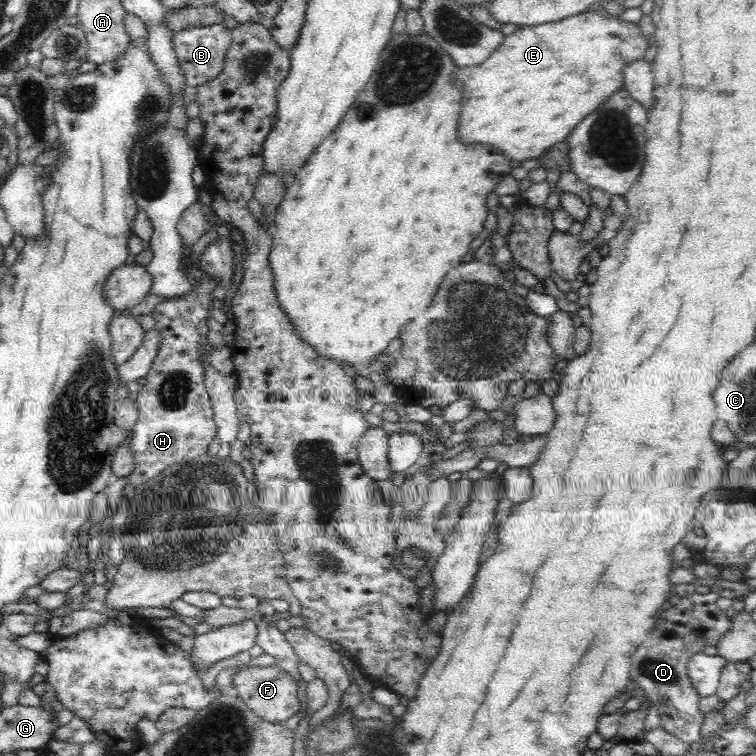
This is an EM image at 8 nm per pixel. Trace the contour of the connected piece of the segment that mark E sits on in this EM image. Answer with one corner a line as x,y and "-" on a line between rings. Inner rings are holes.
599,8
554,23
518,29
506,36
504,44
484,64
460,67
454,74
464,86
458,136
464,144
482,142
502,150
504,156
516,165
523,160
536,159
547,148
566,140
586,116
590,116
613,93
624,88
623,69
632,62
643,60
649,46
650,42
638,24
626,22
608,12
600,15

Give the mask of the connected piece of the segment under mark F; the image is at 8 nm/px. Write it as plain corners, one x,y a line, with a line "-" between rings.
276,666
242,670
232,678
232,682
234,686
232,692
244,700
247,707
252,709
255,715
262,720
280,724
300,713
301,705
296,690
297,682

